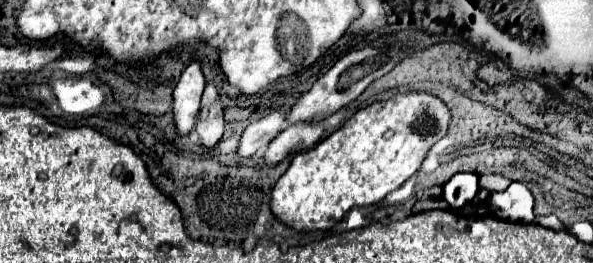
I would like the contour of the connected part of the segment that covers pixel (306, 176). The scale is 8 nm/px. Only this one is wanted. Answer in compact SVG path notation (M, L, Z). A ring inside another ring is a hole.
M425 92L399 94L355 112L313 150L293 158L271 192L273 216L297 232L325 232L351 208L379 204L419 170L429 148L447 134L449 120L449 108Z

